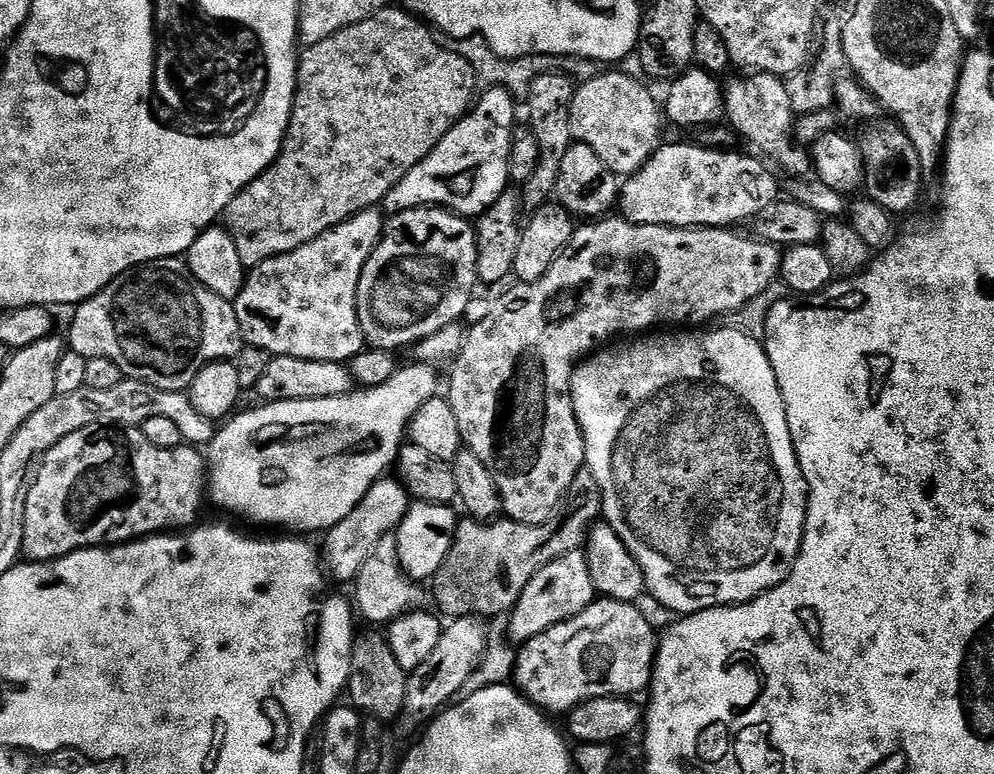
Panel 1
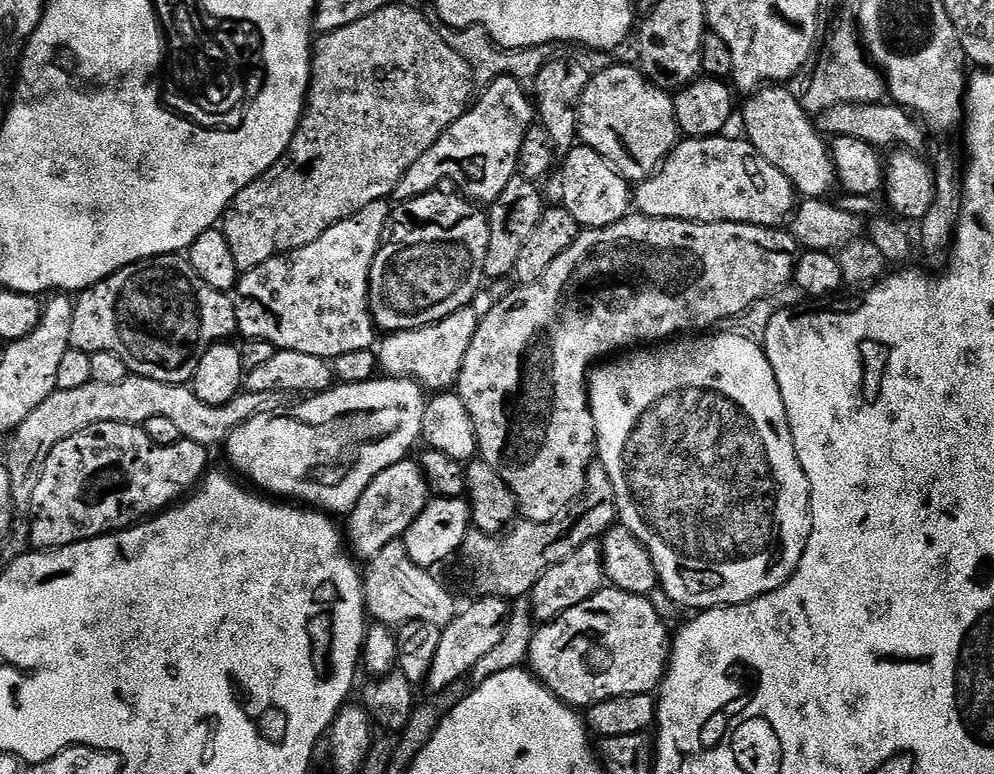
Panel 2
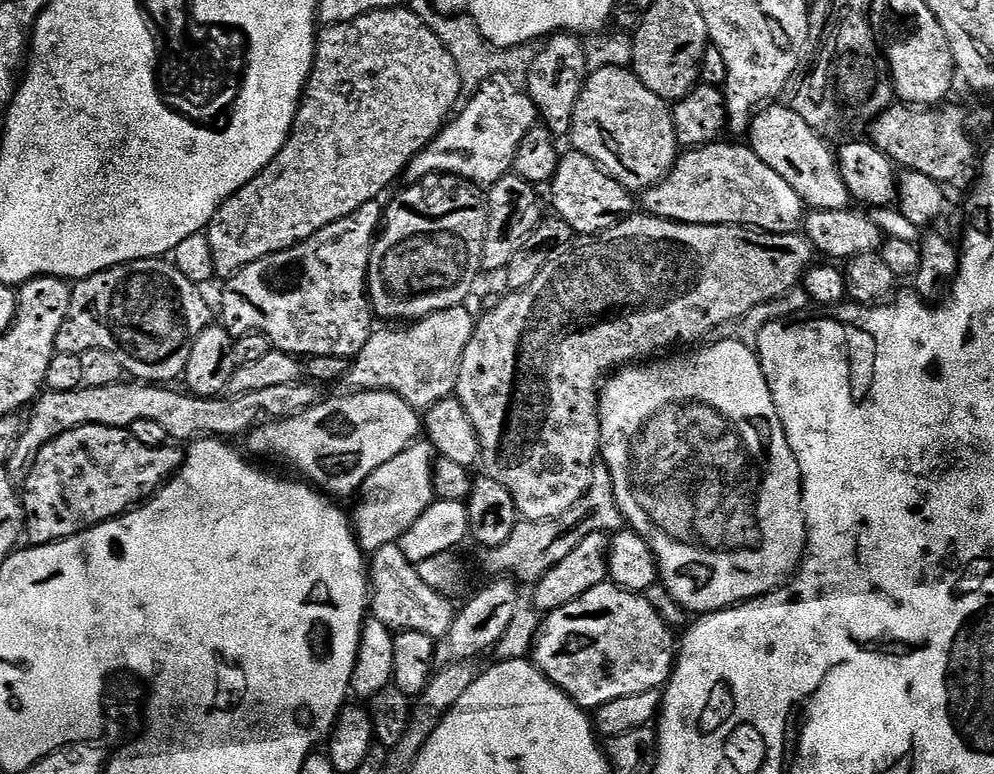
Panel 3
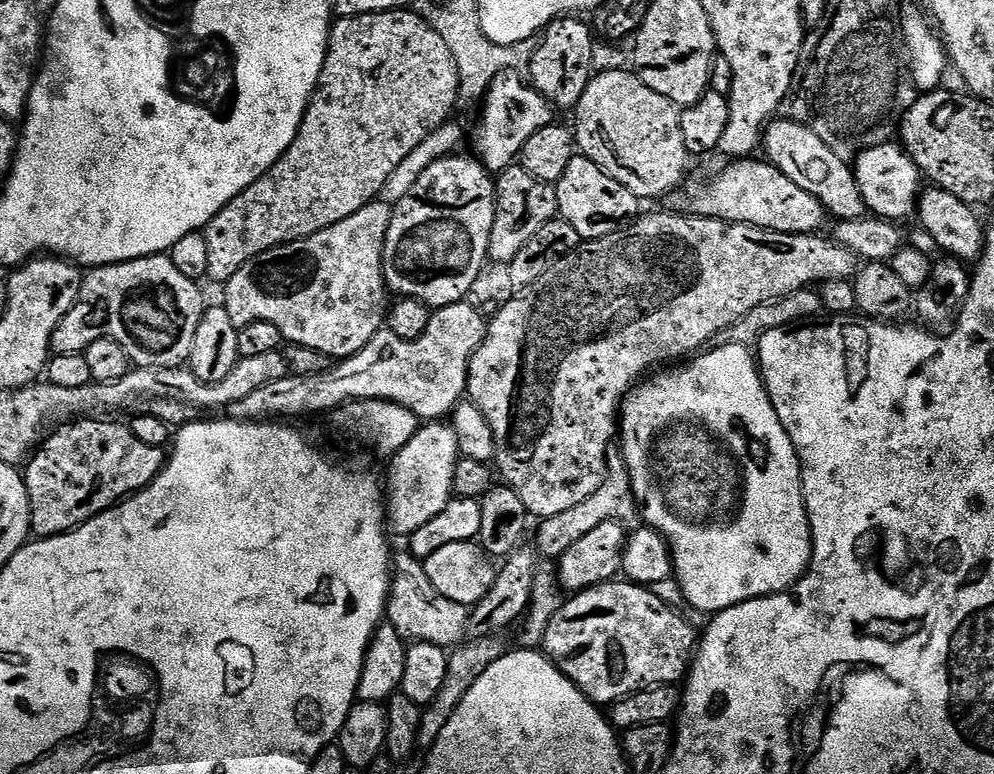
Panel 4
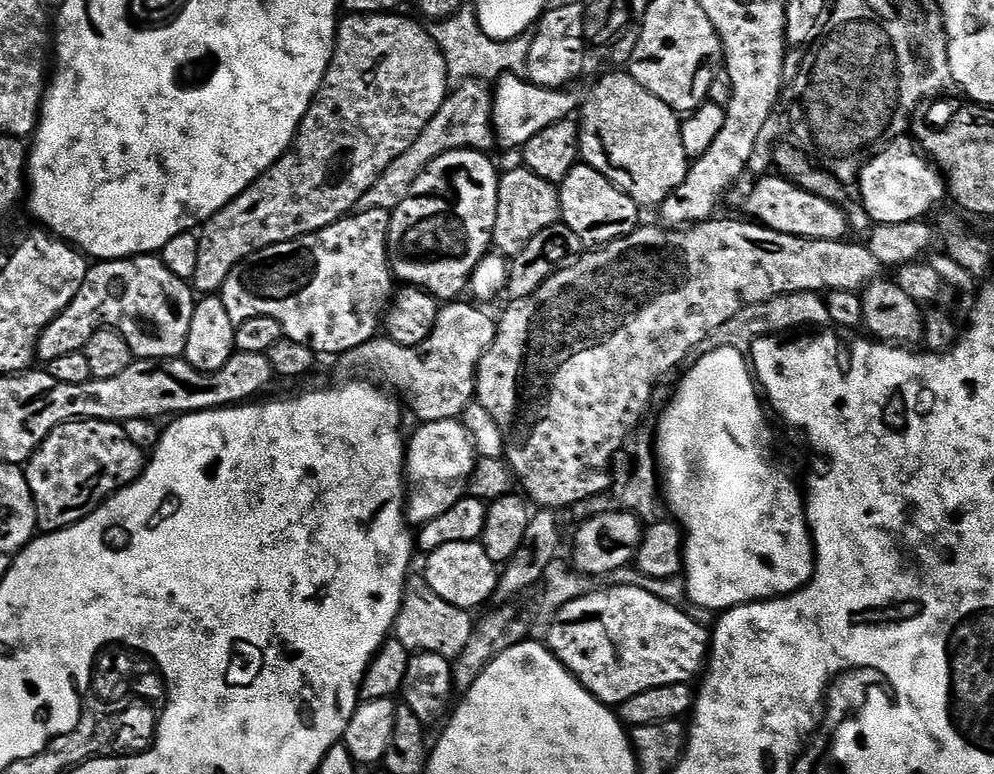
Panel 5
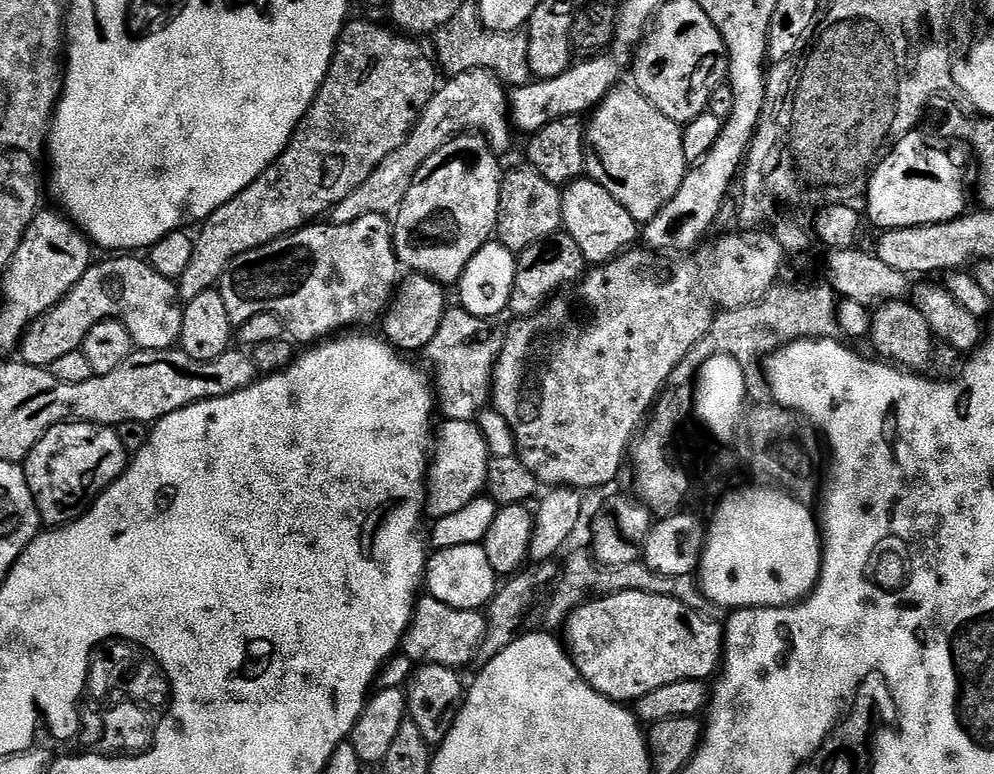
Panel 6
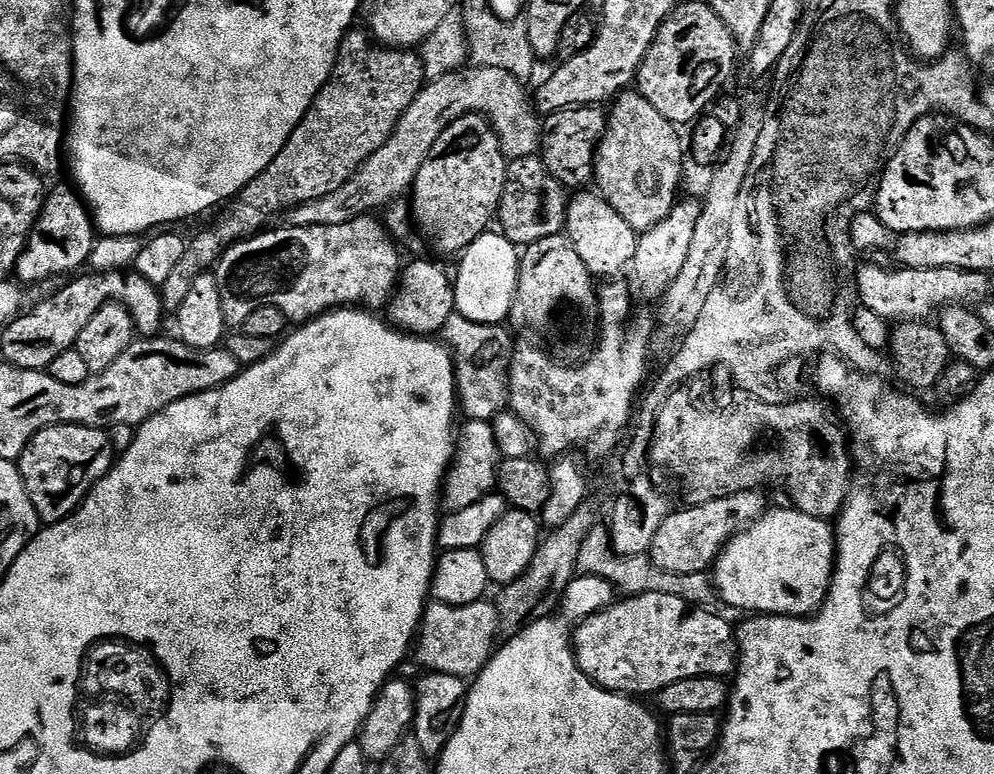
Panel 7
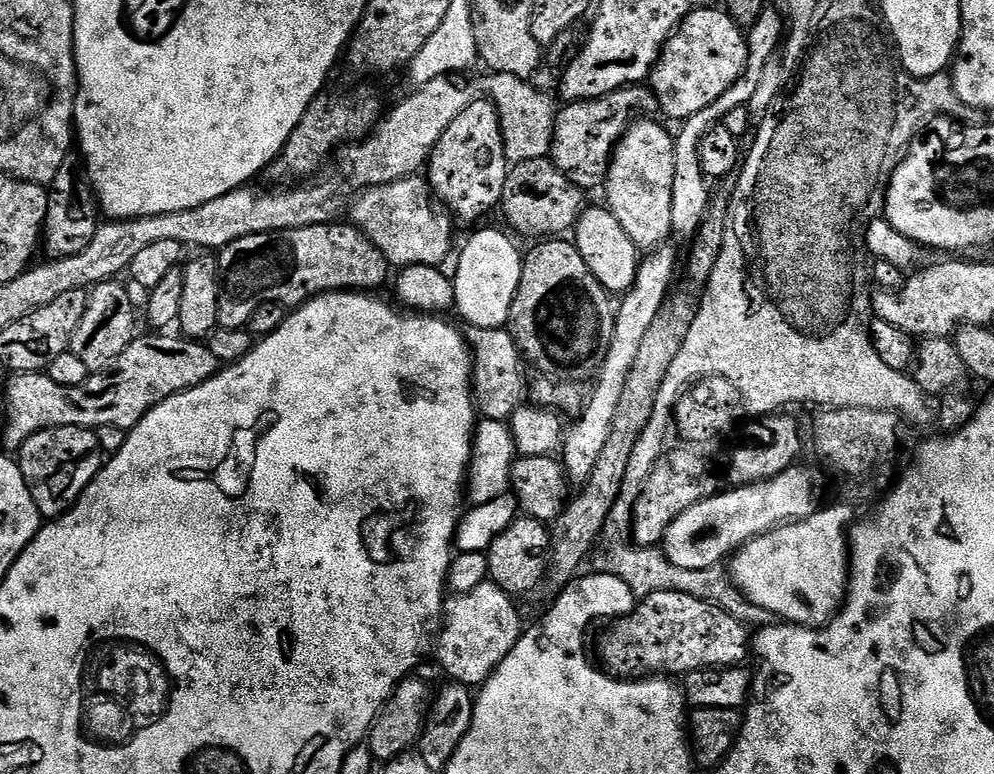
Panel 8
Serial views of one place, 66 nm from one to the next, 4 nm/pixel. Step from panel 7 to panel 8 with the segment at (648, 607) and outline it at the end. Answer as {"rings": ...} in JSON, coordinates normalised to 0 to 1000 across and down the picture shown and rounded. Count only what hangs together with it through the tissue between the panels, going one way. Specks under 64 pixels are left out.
{"rings":[[[659,765],[649,770],[636,792],[615,809],[604,827],[603,857],[617,876],[652,876],[657,871],[684,876],[703,863],[738,863],[755,848],[753,807],[694,767]]]}

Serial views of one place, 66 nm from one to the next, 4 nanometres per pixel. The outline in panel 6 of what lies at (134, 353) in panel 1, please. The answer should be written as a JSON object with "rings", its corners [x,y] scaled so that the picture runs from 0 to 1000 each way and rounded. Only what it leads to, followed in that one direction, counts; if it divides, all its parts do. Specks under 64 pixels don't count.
{"rings":[[[121,328],[117,336],[105,336],[94,340],[92,346],[82,354],[82,359],[68,379],[62,385],[62,390],[55,393],[49,403],[40,410],[39,413],[30,420],[24,429],[24,435],[20,438],[18,460],[21,466],[35,475],[51,477],[52,469],[57,463],[62,463],[65,457],[81,453],[85,448],[87,432],[99,416],[104,413],[120,413],[123,421],[131,432],[134,446],[141,452],[167,452],[180,446],[183,432],[183,411],[185,410],[185,393],[181,385],[181,373],[178,363],[168,362],[155,344],[149,340],[148,335],[141,336],[137,328]]]}

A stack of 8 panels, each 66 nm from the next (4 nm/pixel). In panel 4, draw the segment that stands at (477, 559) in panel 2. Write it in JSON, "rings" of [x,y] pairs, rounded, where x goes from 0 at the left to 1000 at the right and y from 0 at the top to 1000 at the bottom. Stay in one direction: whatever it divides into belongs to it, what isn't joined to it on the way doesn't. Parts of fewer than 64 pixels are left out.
{"rings":[[[624,587],[613,588],[612,609],[606,628],[602,633],[598,633],[598,638],[594,638],[594,643],[590,643],[590,649],[586,649],[565,664],[542,673],[543,683],[539,687],[537,703],[544,720],[562,721],[565,716],[569,716],[569,711],[573,711],[573,705],[577,705],[577,700],[590,695],[590,690],[594,690],[594,685],[602,685],[602,680],[606,680],[606,674],[615,672],[629,680],[643,678],[646,672],[634,628],[632,603],[628,601],[628,590]]]}

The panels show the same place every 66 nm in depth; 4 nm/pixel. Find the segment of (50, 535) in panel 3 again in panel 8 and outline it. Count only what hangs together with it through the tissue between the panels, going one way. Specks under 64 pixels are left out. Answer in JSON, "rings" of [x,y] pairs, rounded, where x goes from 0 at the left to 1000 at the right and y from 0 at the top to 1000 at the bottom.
{"rings":[[[47,553],[38,561],[34,561],[18,581],[18,598],[22,607],[22,618],[26,618],[26,628],[38,654],[41,668],[55,669],[67,661],[77,643],[87,633],[87,628],[107,598],[107,587],[101,580],[101,572],[96,557],[92,553]]]}

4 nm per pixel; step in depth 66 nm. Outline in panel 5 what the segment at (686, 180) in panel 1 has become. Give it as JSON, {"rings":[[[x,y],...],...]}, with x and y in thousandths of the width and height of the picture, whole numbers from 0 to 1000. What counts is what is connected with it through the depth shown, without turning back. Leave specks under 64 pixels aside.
{"rings":[[[781,225],[770,226],[761,234],[763,234],[762,238],[758,240],[757,249],[753,253],[753,274],[757,278],[754,280],[760,288],[768,289],[770,295],[780,300],[795,302],[808,310],[824,310],[826,305],[829,305],[829,300],[833,300],[833,305],[841,306],[843,311],[850,309],[845,300],[851,305],[854,304],[853,280],[851,279],[848,284],[837,284],[837,279],[833,279],[833,274],[825,269],[825,264],[832,260],[829,256],[821,255],[805,243],[801,235],[786,230]]]}

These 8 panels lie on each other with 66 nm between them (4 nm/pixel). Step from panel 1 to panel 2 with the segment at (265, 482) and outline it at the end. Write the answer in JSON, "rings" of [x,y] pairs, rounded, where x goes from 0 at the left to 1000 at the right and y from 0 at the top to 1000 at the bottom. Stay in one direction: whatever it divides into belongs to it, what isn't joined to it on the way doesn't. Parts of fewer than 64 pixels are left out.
{"rings":[[[375,488],[359,496],[341,495],[328,506],[319,506],[303,517],[306,518],[295,527],[290,525],[281,532],[260,535],[235,554],[227,570],[229,594],[233,598],[232,609],[246,621],[255,620],[249,623],[263,637],[301,649],[327,664],[353,661],[368,628],[372,628],[384,607],[401,594],[411,593],[410,583],[418,576],[419,568],[421,574],[427,557],[429,512],[418,491]]]}

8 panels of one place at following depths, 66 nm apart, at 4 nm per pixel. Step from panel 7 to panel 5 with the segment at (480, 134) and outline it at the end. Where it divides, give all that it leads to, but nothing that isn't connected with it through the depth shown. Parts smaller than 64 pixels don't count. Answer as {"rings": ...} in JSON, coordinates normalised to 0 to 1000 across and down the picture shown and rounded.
{"rings":[[[462,191],[461,194],[453,194],[452,196],[445,198],[441,204],[437,204],[437,209],[433,209],[433,214],[429,214],[427,224],[416,235],[416,240],[409,256],[400,267],[393,270],[394,286],[392,287],[392,297],[390,298],[390,342],[394,346],[395,358],[403,368],[423,372],[443,390],[455,390],[460,385],[466,384],[463,381],[469,377],[469,373],[472,371],[481,339],[485,339],[485,333],[492,329],[495,320],[497,282],[501,282],[501,240],[503,239],[504,229],[504,224],[502,221],[499,222],[498,214],[495,213],[495,204],[492,198],[480,196],[477,191]]]}

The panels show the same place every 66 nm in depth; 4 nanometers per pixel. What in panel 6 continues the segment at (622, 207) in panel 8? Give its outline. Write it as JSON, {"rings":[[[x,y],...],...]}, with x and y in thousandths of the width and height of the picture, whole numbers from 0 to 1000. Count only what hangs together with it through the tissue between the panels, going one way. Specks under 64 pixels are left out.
{"rings":[[[621,111],[601,134],[590,160],[590,222],[601,233],[642,287],[659,282],[682,251],[694,213],[686,194],[685,161],[662,142],[638,111]]]}

